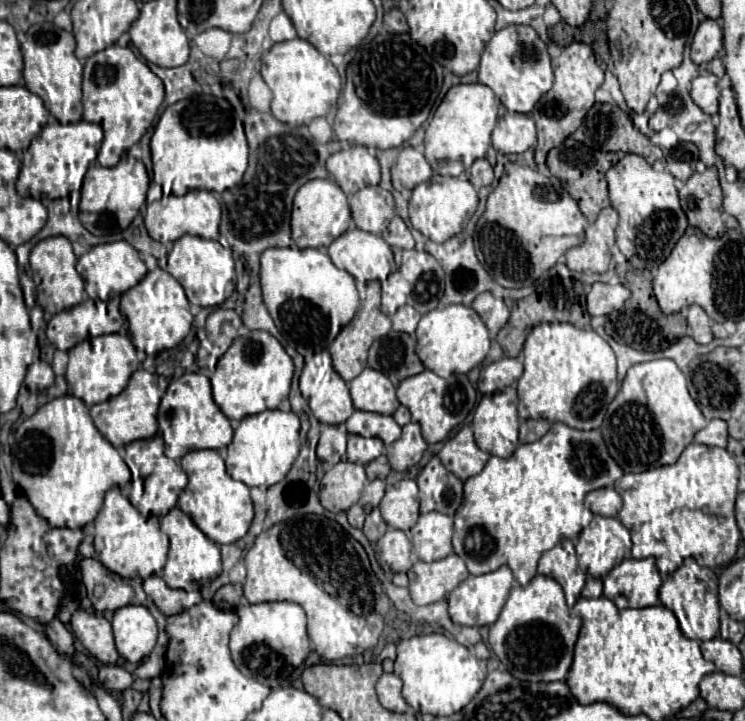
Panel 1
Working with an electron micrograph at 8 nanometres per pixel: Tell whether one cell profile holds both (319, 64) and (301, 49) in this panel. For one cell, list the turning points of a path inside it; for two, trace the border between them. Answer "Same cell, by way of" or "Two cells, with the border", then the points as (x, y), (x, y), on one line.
Same cell, by way of (308, 57)

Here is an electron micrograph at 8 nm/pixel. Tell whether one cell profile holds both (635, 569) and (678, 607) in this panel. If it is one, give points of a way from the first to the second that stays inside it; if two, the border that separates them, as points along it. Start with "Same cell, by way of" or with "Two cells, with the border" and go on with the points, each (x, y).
Two cells, with the border (659, 603), (658, 590), (662, 585), (663, 578)

